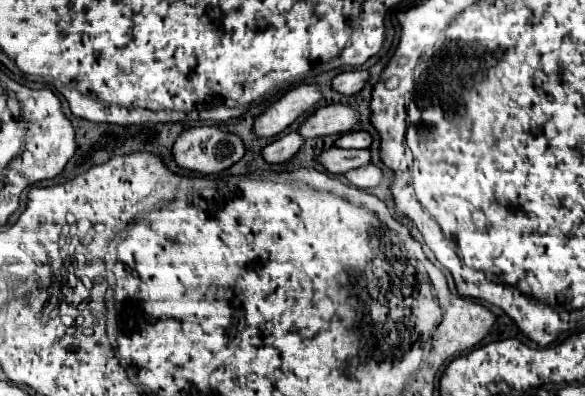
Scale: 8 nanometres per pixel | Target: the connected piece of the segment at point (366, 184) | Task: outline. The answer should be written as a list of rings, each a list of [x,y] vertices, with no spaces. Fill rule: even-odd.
[[[370,163],[370,165],[364,165],[364,167],[358,167],[358,169],[348,171],[346,173],[346,179],[352,185],[360,187],[360,189],[372,189],[372,187],[380,185],[380,181],[384,179],[384,173],[382,173],[380,167],[376,167],[376,165]]]

